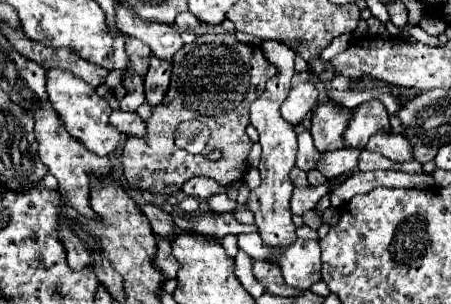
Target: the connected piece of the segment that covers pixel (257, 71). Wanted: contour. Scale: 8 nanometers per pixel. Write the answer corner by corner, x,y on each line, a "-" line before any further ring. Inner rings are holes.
200,35
194,43
184,45
172,61
172,79
166,101
162,107
152,109
152,117
146,121
148,135
144,139
128,137
124,145
124,177
130,189
142,189
150,193
176,193
184,181
192,177
210,177
220,185
232,185
244,179
250,169
248,153
252,141
246,135
250,103
260,97
268,77
276,69
264,59
260,47
244,45
240,41
228,41
224,35
-
200,119
210,127
210,141
204,155
182,153
174,147
174,131
182,121
-
220,149
222,157
210,161
208,155

